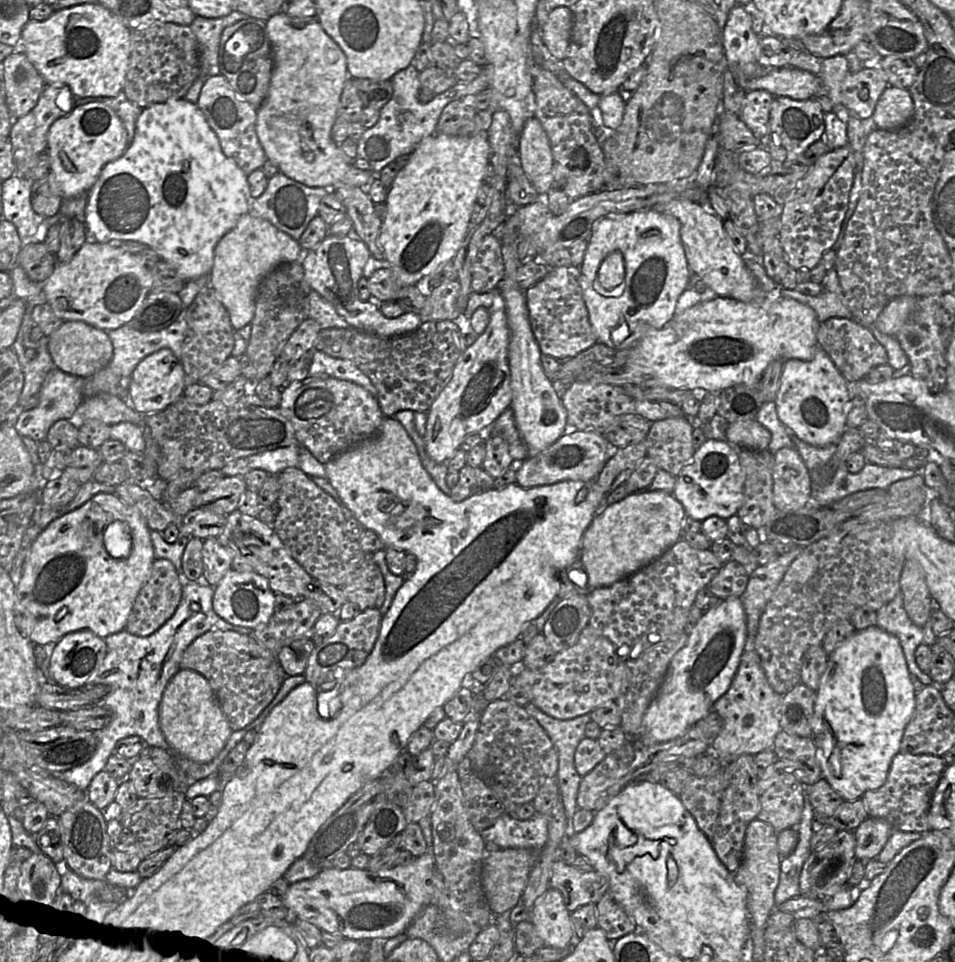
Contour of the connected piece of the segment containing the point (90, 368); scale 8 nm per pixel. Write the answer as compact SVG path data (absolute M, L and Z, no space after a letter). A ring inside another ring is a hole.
M65 321L48 336L54 365L65 373L89 377L105 368L113 357L113 346L106 331L82 321Z

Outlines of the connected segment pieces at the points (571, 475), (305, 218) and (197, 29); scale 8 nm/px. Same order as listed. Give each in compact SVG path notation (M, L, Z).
M598 432L564 433L545 450L516 464L516 484L523 488L531 488L566 480L596 482L596 478L603 470L606 462L618 448L614 447L603 434Z
M278 172L269 179L264 193L256 199L251 199L249 212L253 216L269 221L277 229L299 242L311 220L318 215L322 198L329 192L334 192L334 190L307 187Z
M232 11L220 18L204 18L196 16L190 24L194 33L200 54L200 77L197 78L183 97L185 100L198 104L201 89L208 77L219 75L219 49L222 32L225 28L249 18L248 15Z

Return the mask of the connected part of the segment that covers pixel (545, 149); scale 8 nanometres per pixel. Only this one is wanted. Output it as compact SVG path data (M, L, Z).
M536 117L529 118L519 134L520 164L539 194L547 194L554 185L553 157L548 136Z

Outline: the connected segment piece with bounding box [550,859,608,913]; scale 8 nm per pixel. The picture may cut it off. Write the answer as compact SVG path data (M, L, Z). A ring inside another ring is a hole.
M558 859L552 866L550 887L561 892L572 913L581 906L597 904L608 891L608 881L595 870L581 872Z

